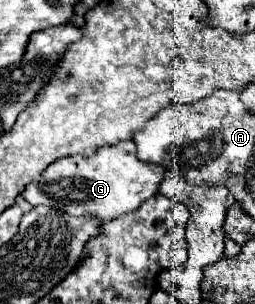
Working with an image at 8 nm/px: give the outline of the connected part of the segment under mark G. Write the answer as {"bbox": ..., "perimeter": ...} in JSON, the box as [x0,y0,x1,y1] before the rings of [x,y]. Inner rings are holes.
{"bbox":[24,141,164,221],"perimeter":[[[120,141],[102,147],[94,157],[64,157],[46,167],[42,181],[24,189],[24,197],[32,205],[60,209],[74,217],[96,215],[100,221],[110,221],[136,211],[144,201],[158,195],[164,181],[164,165],[142,163],[134,153],[134,141]]]}

